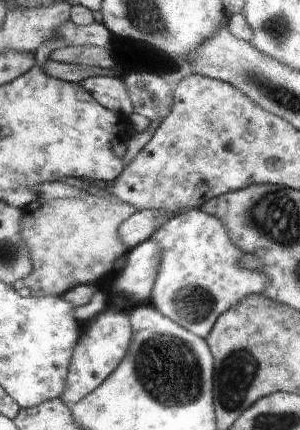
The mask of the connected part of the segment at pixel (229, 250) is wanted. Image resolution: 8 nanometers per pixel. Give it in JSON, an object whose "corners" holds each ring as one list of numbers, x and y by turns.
{"corners":[[199,209,179,211,150,238,158,245,160,255,150,304,204,340,221,315,247,297,261,296,268,289,270,279,263,270,241,266,239,261,246,253,234,242,217,216]]}

